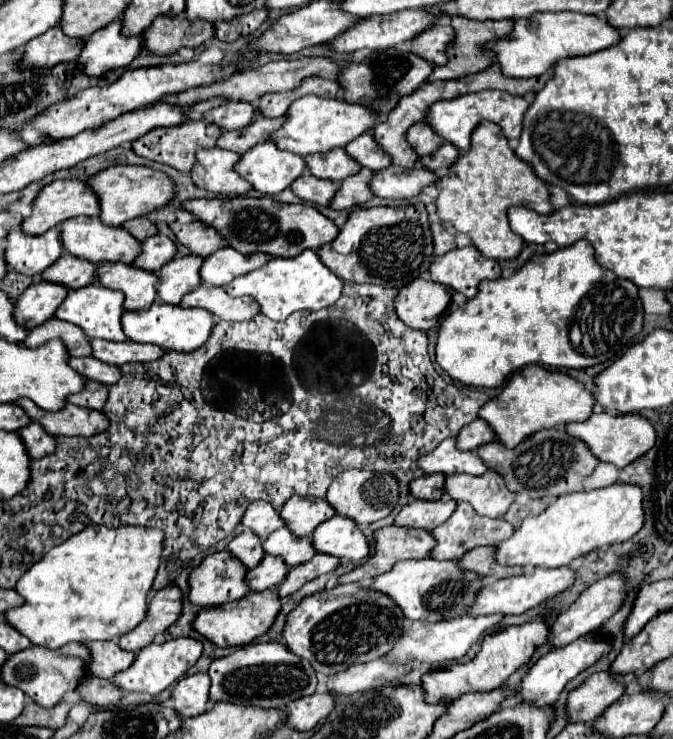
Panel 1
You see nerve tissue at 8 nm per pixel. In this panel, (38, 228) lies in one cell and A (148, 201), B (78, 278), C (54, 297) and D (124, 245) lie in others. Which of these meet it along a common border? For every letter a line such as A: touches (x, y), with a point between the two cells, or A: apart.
A: touches (97, 197)
B: apart
C: apart
D: touches (77, 217)

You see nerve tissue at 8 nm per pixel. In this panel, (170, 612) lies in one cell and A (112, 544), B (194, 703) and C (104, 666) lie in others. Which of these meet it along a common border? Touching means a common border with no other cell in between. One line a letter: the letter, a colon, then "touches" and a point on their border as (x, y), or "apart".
A: touches (140, 622)
B: apart
C: touches (123, 649)

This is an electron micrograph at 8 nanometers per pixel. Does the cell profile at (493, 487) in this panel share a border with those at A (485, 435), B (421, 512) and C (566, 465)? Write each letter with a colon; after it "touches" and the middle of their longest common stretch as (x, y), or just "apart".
A: apart
B: touches (450, 497)
C: touches (502, 479)

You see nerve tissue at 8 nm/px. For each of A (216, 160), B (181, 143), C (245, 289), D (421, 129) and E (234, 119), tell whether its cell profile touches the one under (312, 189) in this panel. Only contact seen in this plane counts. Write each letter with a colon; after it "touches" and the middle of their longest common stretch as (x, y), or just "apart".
A: apart
B: apart
C: apart
D: apart
E: apart

